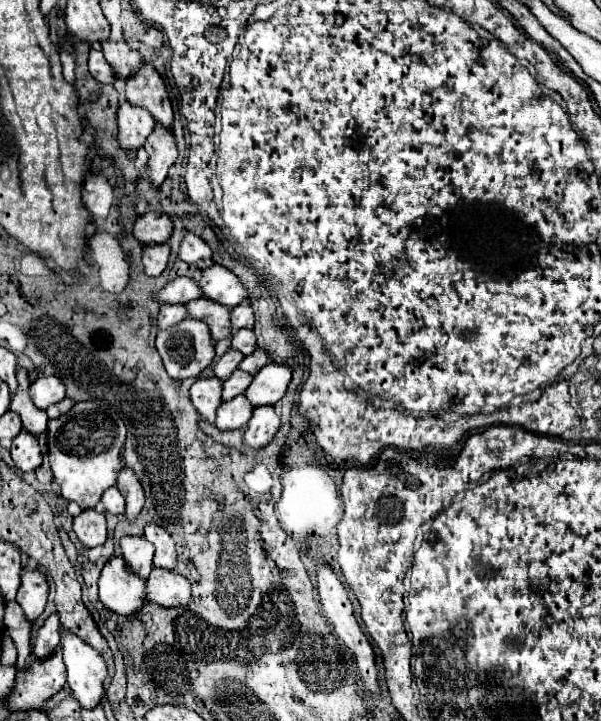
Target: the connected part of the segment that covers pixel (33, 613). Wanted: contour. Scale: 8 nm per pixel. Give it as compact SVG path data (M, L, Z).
M21 570L21 586L17 590L17 602L21 604L27 618L33 622L37 616L41 616L45 602L49 594L49 584L43 572L39 570Z

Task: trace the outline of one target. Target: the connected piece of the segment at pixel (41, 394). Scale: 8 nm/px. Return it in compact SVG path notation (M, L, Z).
M43 376L29 386L29 394L37 408L47 410L51 404L57 404L65 398L65 384L57 376Z

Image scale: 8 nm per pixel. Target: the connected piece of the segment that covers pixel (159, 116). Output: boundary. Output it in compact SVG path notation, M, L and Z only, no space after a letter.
M143 62L139 70L131 72L125 82L127 100L135 106L147 108L157 122L173 124L173 110L167 86L151 62Z

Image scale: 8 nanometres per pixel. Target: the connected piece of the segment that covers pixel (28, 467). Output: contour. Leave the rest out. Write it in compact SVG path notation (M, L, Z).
M21 430L13 438L11 456L13 456L17 468L23 472L33 472L37 466L41 466L41 448L37 444L37 438L25 430Z

